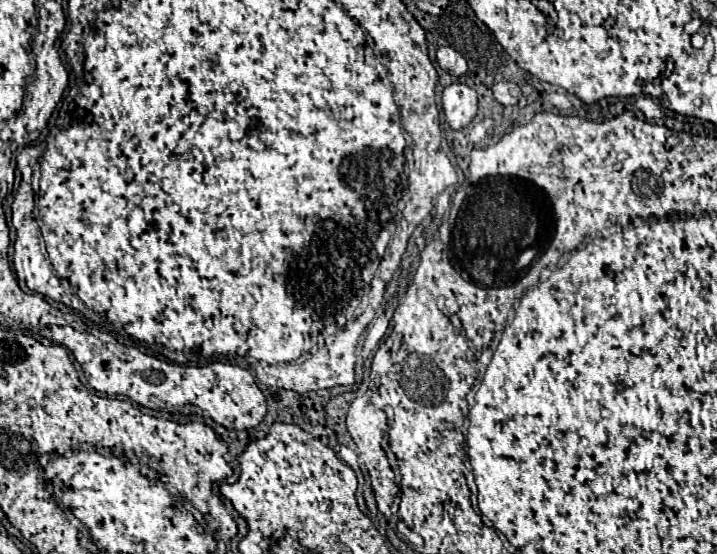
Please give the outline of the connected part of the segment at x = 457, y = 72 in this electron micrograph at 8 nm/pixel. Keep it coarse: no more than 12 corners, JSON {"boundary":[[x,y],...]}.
{"boundary":[[438,48],[436,60],[444,72],[462,76],[468,70],[462,54]]}

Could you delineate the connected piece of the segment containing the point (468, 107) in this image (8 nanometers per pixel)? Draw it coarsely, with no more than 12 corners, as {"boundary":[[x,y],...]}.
{"boundary":[[466,84],[442,92],[446,122],[466,128],[476,116],[478,96]]}

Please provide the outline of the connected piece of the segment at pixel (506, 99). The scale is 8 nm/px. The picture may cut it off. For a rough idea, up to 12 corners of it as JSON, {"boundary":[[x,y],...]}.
{"boundary":[[514,82],[492,86],[494,98],[502,106],[514,106],[520,98],[520,86]]}

